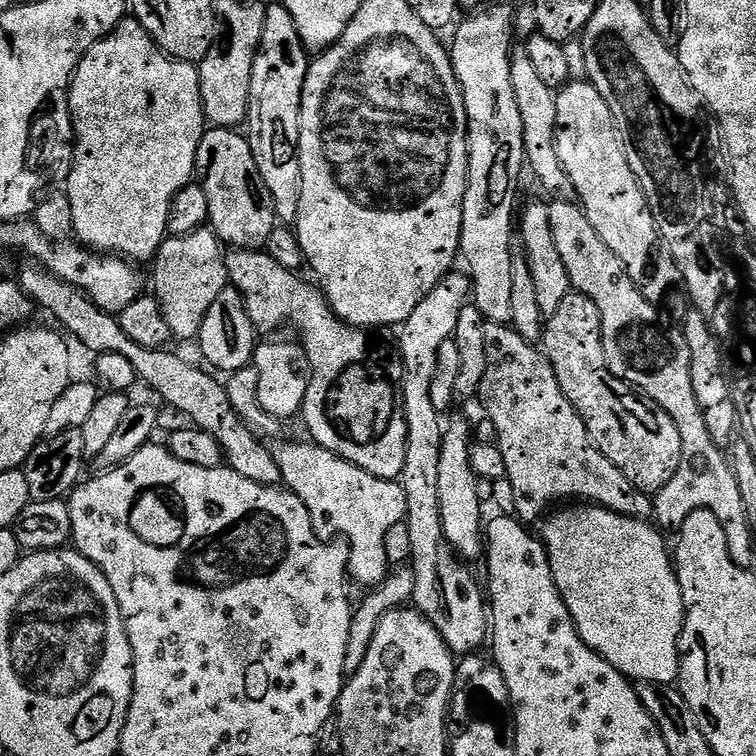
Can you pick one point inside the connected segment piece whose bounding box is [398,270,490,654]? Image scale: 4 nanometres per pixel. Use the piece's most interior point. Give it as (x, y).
(445, 593)

